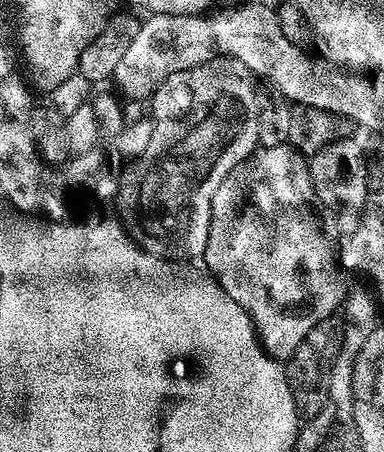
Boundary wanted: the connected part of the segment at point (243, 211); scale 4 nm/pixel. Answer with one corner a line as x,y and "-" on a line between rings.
287,144
274,148
260,146
249,158
242,160
242,164
234,167
226,176
226,180
222,180
222,184
218,184
218,188
211,191
210,194
212,207
208,210
208,239
204,242
205,264
203,263
203,265
206,267
207,273
211,274
219,286
224,289
226,296
230,296
230,300
238,303
252,317
252,324
256,328
261,346
277,360
291,358
292,353
298,348
298,344
302,344
302,340
306,340
306,332
310,332
310,328
314,328
314,324
333,317
341,309
346,293
346,285
344,286
343,280
340,279
342,270
338,265
337,251
334,246
332,250
327,236
320,231
319,220
316,219
317,211
314,209
312,177
308,171
308,163
309,159
305,155
299,154
293,146

